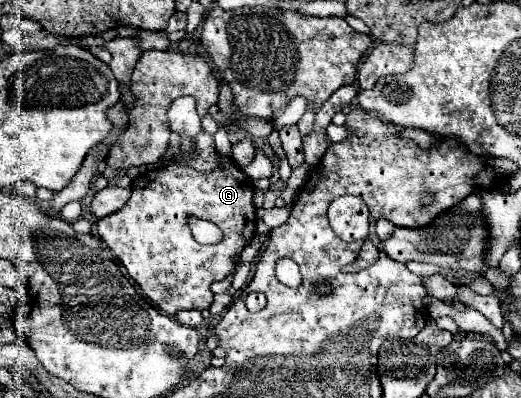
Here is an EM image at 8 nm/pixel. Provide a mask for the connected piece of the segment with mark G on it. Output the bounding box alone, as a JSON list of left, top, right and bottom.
[97,136,255,316]

